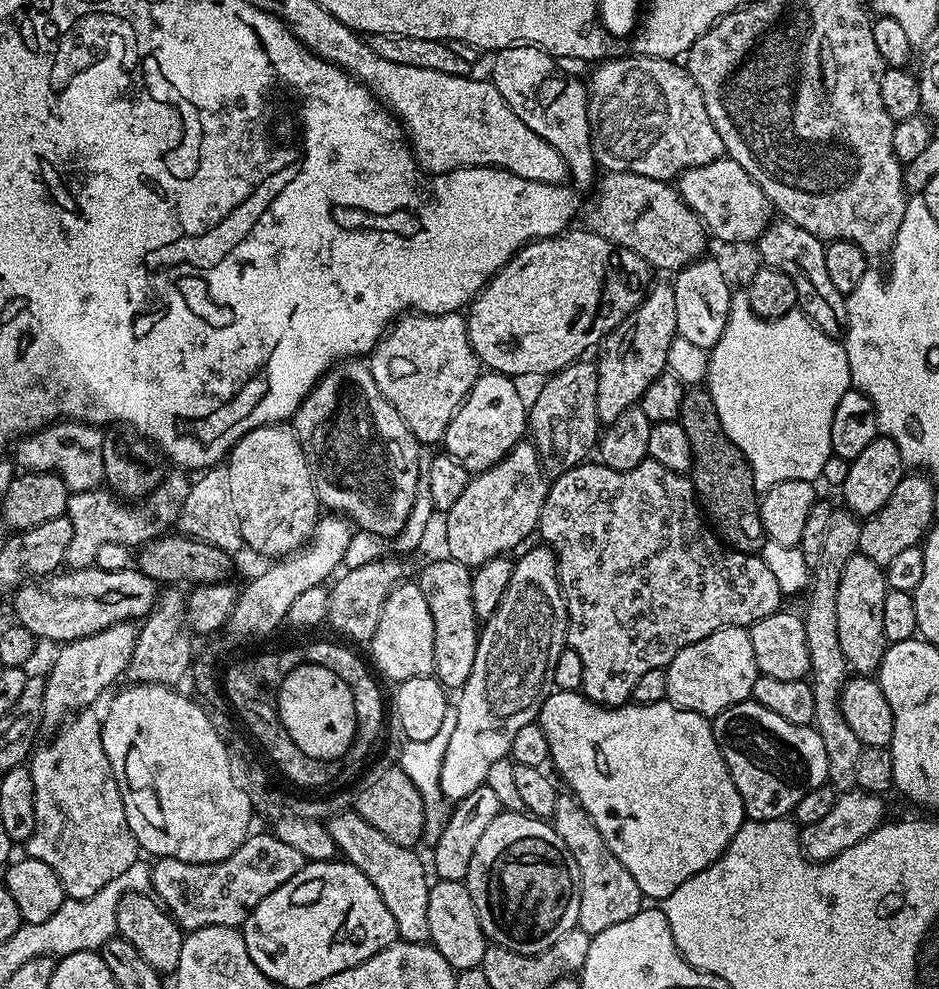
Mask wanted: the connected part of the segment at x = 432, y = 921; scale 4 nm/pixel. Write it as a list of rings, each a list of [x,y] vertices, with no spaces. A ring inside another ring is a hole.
[[[441,880],[428,890],[428,940],[433,948],[446,958],[446,962],[454,970],[479,968],[484,962],[486,937],[478,922],[478,910],[474,910],[474,898],[470,898],[470,890],[463,880]]]

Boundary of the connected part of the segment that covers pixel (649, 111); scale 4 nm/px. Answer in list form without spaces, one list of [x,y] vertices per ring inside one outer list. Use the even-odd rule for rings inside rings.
[[[622,54],[617,55],[616,59],[616,78],[626,78],[632,76],[628,80],[628,84],[624,84],[608,101],[604,104],[604,109],[600,112],[600,136],[598,132],[598,140],[604,143],[604,148],[608,151],[608,156],[612,160],[617,160],[621,169],[633,172],[639,176],[646,178],[654,178],[655,180],[663,180],[665,182],[672,182],[681,174],[688,171],[689,168],[701,168],[704,164],[709,164],[715,160],[721,159],[725,155],[724,147],[722,146],[722,138],[718,138],[718,130],[714,126],[714,122],[710,118],[710,114],[706,110],[703,102],[703,96],[700,93],[698,85],[691,74],[688,73],[687,67],[683,63],[677,62],[672,58],[647,57],[639,54]],[[646,76],[654,76],[652,82],[646,82]]]

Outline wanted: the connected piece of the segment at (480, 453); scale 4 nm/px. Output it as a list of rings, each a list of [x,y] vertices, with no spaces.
[[[491,370],[485,371],[454,414],[442,441],[447,455],[469,474],[488,472],[508,457],[515,444],[521,443],[528,426],[528,408],[516,389],[516,380]]]

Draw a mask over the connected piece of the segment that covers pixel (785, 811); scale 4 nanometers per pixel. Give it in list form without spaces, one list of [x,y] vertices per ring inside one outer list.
[[[751,698],[722,709],[718,715],[711,717],[710,723],[722,750],[722,758],[734,778],[734,786],[738,786],[738,794],[742,794],[744,811],[751,819],[778,820],[787,817],[807,792],[829,779],[826,749],[815,727],[786,722],[786,718],[774,714],[774,710],[766,710],[766,706]]]

